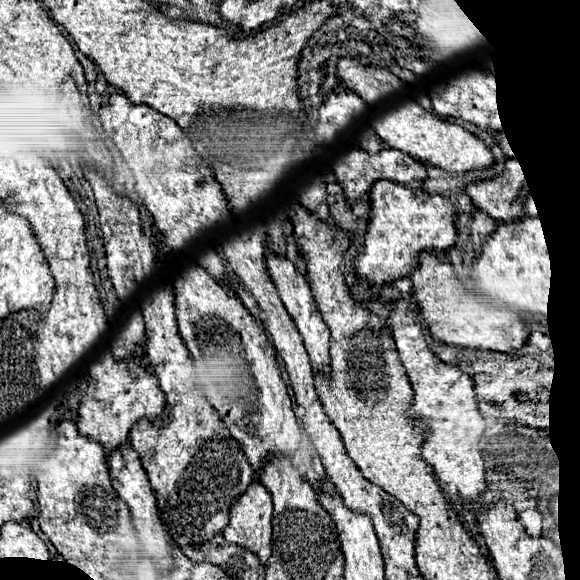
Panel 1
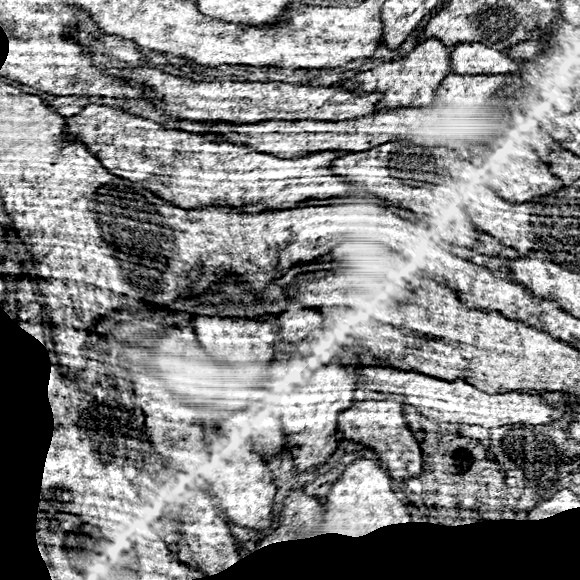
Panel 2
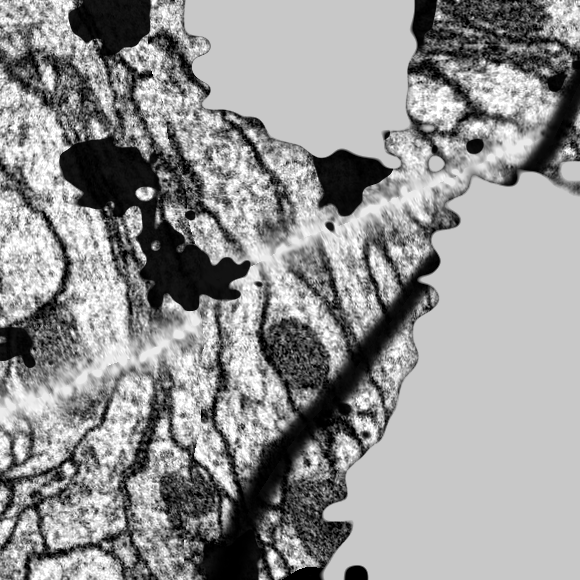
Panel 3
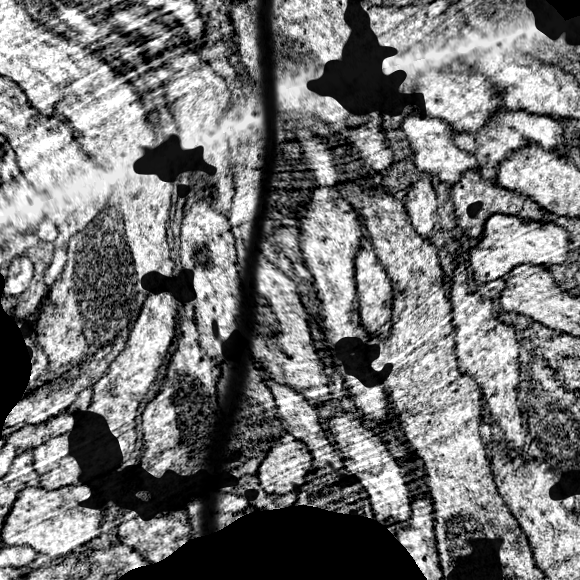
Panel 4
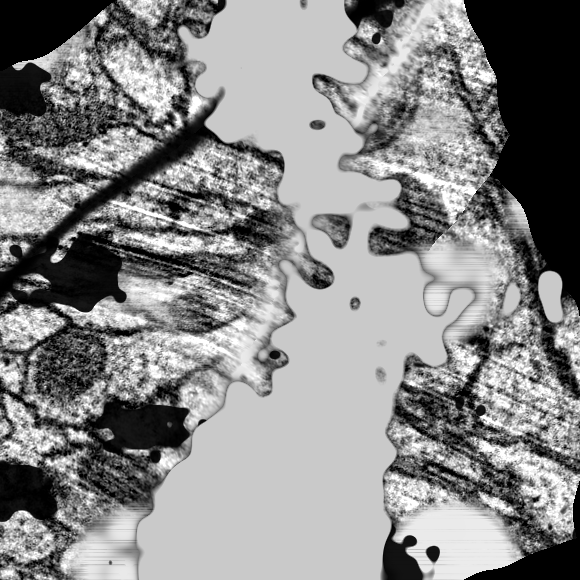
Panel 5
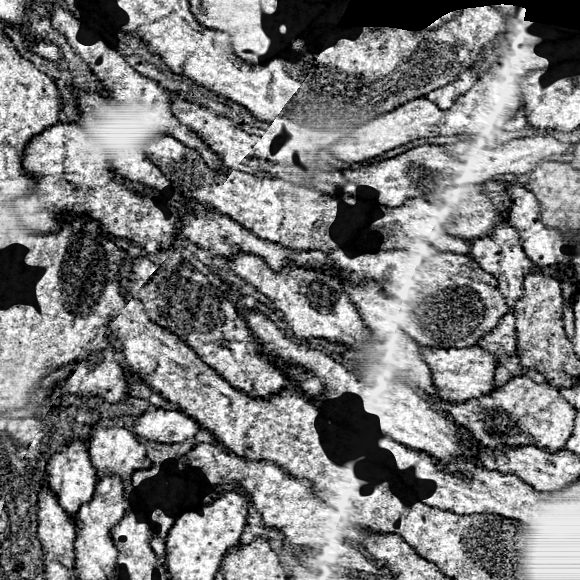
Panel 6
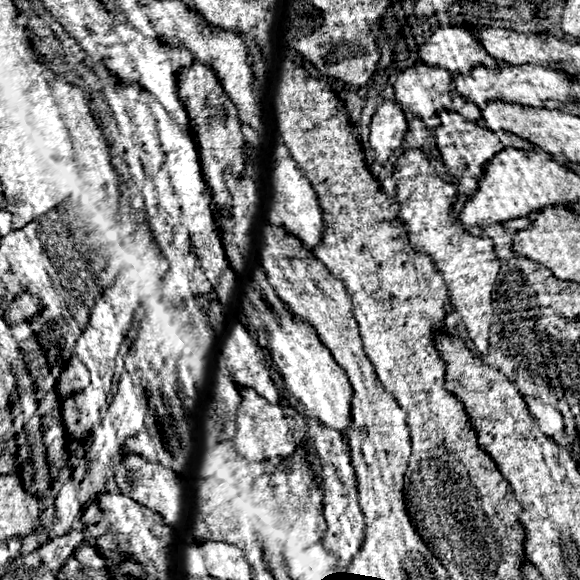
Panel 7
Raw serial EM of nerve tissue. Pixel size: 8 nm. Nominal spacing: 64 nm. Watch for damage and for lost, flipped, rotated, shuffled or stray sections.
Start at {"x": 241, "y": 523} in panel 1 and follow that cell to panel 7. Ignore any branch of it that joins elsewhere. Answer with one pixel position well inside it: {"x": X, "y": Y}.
{"x": 271, "y": 430}

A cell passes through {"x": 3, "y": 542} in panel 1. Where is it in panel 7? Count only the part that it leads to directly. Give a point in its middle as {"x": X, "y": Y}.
{"x": 5, "y": 512}

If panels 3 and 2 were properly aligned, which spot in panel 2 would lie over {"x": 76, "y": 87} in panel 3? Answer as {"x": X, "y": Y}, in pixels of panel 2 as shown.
{"x": 80, "y": 60}

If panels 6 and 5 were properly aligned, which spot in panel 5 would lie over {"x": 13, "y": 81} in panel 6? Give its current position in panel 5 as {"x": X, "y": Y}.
{"x": 523, "y": 412}

